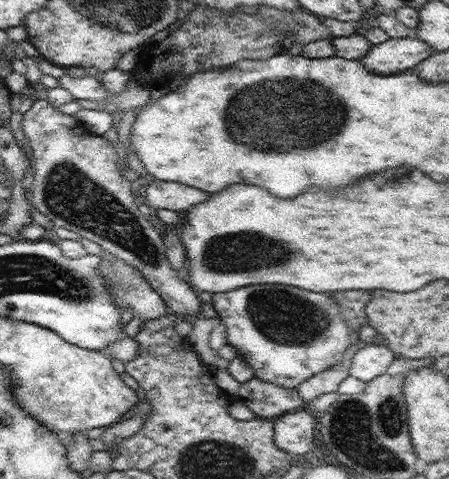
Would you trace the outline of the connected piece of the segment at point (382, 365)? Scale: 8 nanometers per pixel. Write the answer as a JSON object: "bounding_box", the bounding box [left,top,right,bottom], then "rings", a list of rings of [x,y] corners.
{"bounding_box":[349,344,395,382],"rings":[[[360,344],[349,355],[349,375],[360,381],[369,382],[383,374],[395,357],[395,353],[388,346]]]}

